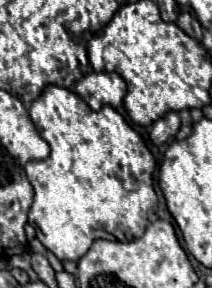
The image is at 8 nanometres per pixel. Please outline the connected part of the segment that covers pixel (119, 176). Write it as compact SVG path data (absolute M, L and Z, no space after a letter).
M56 85L44 87L42 95L30 107L30 119L42 139L50 145L50 155L46 159L28 161L24 167L34 189L28 223L35 226L36 238L42 241L42 245L58 259L78 261L94 239L110 240L110 235L114 235L118 241L132 241L142 237L150 223L150 215L158 207L152 179L156 159L144 139L128 125L128 121L112 107L92 111L80 95Z

